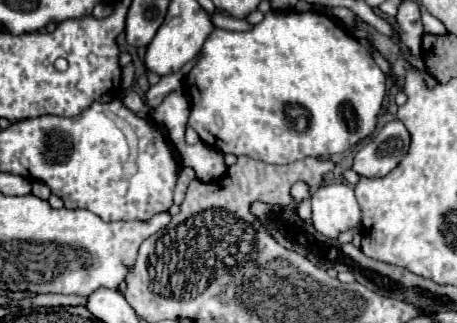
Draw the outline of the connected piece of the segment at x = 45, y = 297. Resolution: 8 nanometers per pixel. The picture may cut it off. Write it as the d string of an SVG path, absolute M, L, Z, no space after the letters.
M43 294L33 298L33 306L60 307L60 306L78 306L86 304L84 298L80 296L66 296L62 294Z

